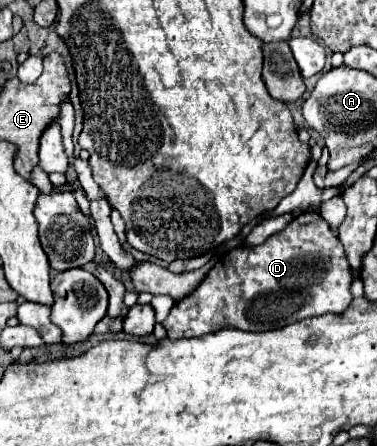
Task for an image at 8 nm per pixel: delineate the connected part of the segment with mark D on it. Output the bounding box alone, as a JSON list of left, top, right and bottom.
[162,213,354,339]

